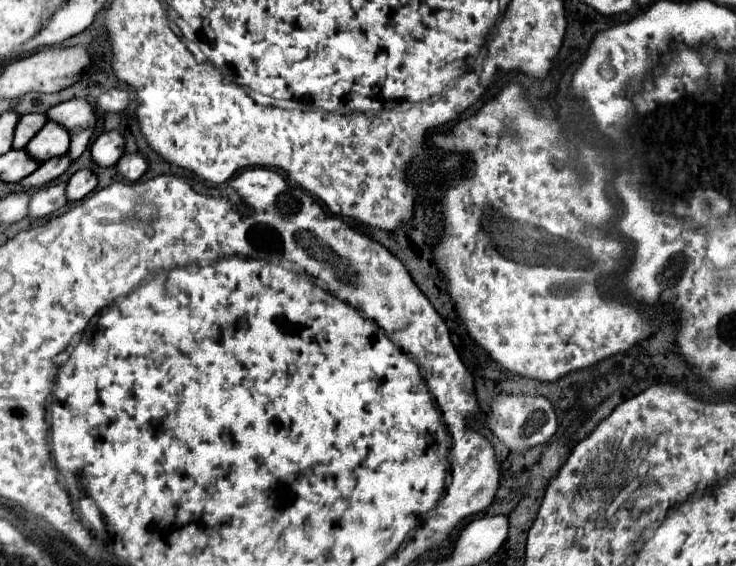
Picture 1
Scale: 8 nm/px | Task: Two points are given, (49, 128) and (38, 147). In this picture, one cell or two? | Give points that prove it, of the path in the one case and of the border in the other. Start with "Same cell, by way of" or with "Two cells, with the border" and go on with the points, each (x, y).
Same cell, by way of (40, 138)

